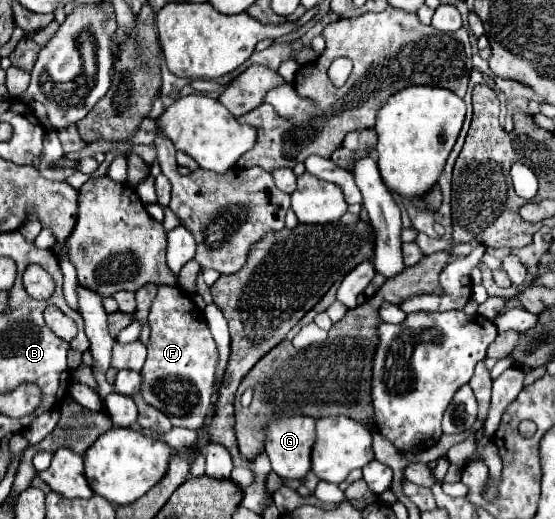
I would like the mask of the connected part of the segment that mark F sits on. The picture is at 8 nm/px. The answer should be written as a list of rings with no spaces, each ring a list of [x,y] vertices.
[[[160,285],[154,297],[154,303],[150,307],[148,321],[150,321],[152,331],[150,331],[150,341],[148,341],[148,359],[144,363],[144,373],[142,373],[144,401],[160,409],[172,421],[172,425],[186,427],[186,429],[200,429],[210,409],[210,397],[214,393],[216,367],[218,367],[218,349],[208,329],[206,317],[184,289]]]

